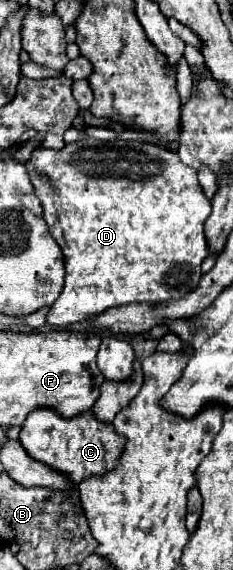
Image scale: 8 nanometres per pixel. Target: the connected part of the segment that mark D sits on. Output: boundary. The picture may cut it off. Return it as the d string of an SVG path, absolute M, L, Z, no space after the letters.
M79 138L79 142L65 144L65 148L61 148L61 150L49 150L49 148L35 150L25 166L27 166L31 182L35 186L35 194L41 200L43 218L49 226L51 236L57 240L59 248L63 250L65 268L67 268L65 288L47 312L47 324L63 326L63 324L81 322L81 320L87 320L91 316L97 316L97 314L105 312L107 308L123 306L123 304L131 304L131 302L155 302L155 304L159 304L159 302L165 302L165 300L171 300L171 298L181 298L187 292L197 288L199 278L201 278L201 262L207 256L207 240L205 240L205 234L203 234L203 224L205 224L207 216L211 214L211 202L201 192L197 172L193 168L185 166L179 160L175 150L169 150L169 148L161 150L159 146L145 144L139 152L135 152L135 150L129 148L129 142L123 142L123 144L119 144L119 142L107 142L107 144L99 142L97 146L81 146L81 138Z

